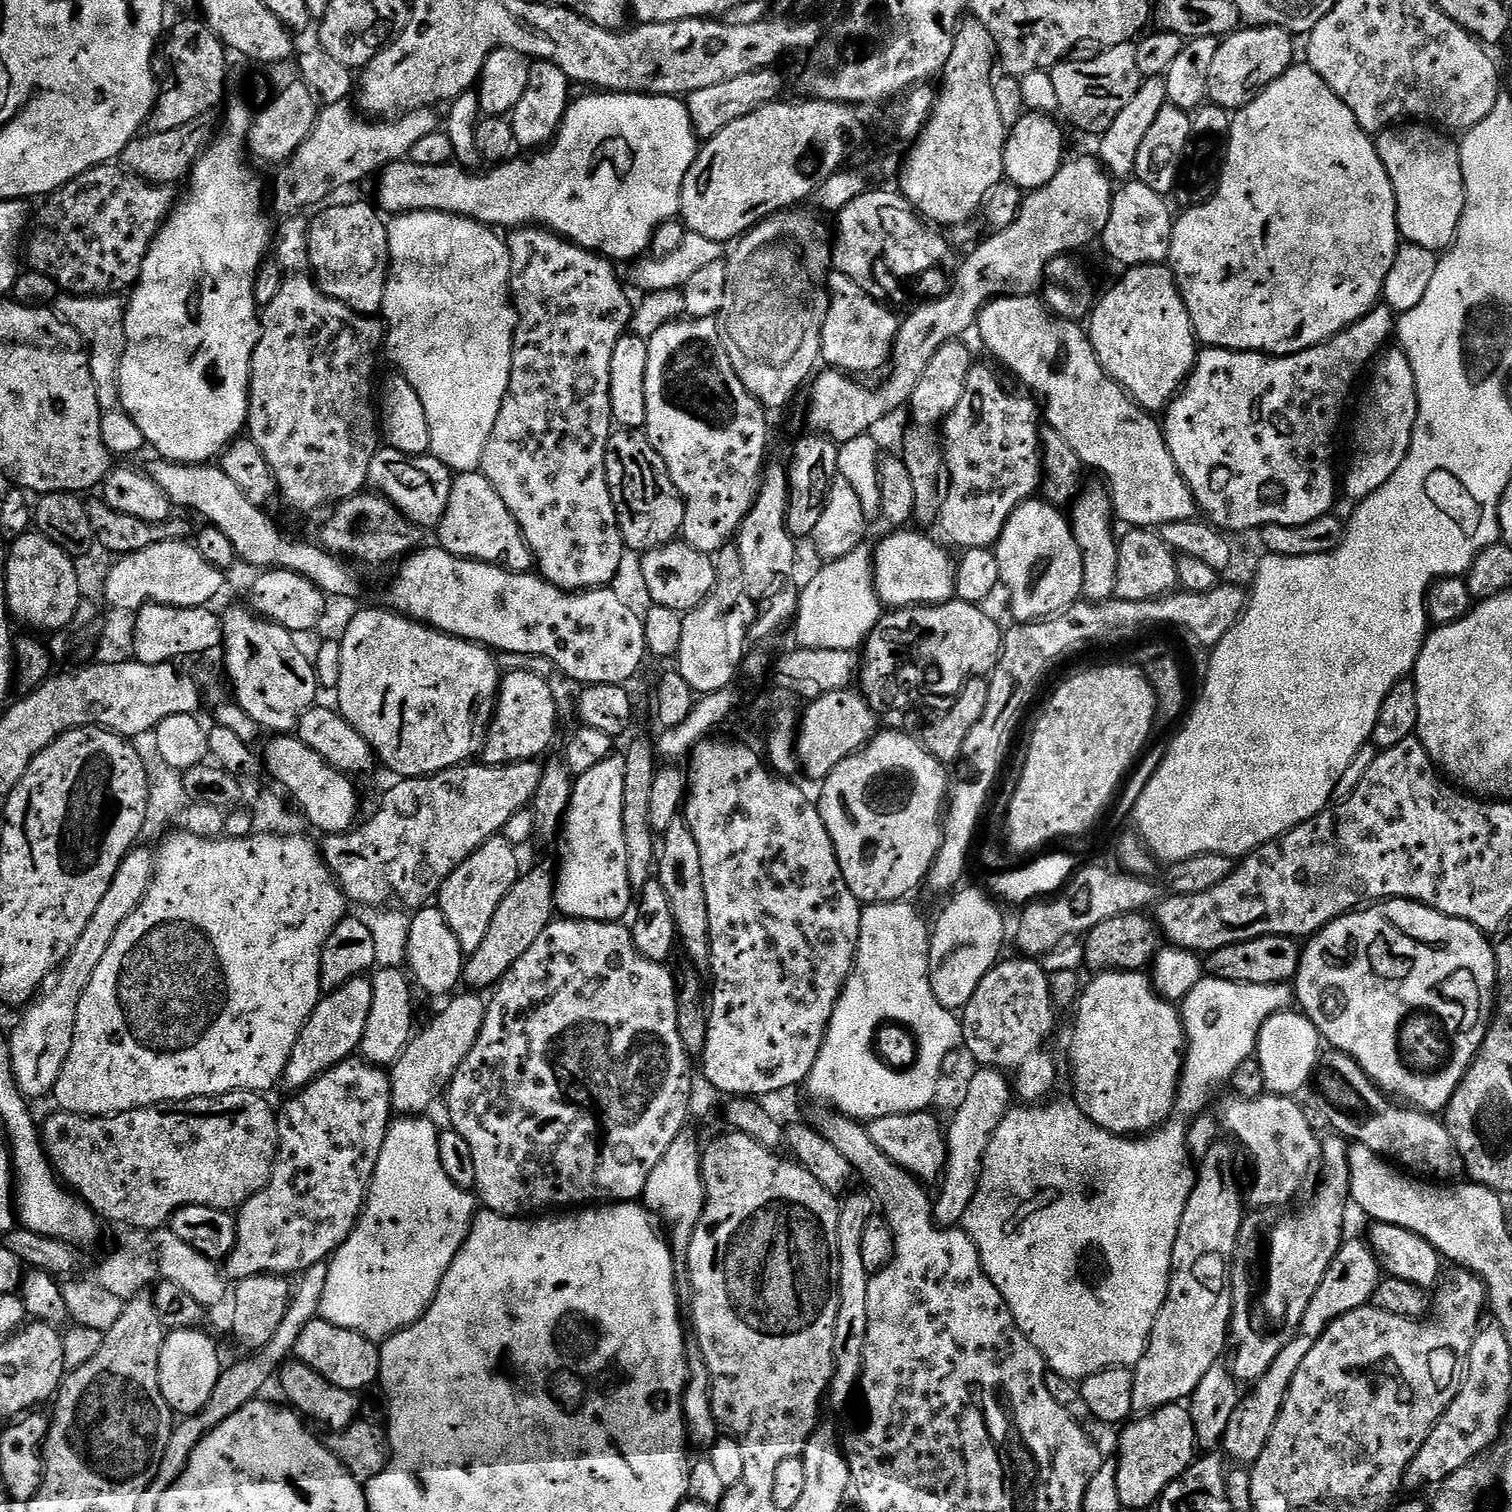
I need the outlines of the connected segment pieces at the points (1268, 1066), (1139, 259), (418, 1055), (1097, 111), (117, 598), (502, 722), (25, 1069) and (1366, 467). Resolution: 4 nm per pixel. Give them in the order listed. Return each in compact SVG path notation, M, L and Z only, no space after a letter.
M1285 1010L1276 1012L1262 1026L1256 1043L1255 1063L1260 1063L1264 1084L1269 1093L1277 1096L1295 1097L1308 1084L1316 1063L1320 1060L1320 1031L1312 1025L1303 1011Z
M1132 178L1121 183L1112 197L1110 222L1106 222L1102 237L1109 258L1123 266L1164 264L1170 254L1174 223L1174 212L1168 209L1168 202L1138 179Z
M465 993L455 995L452 998L454 1000L449 999L448 1006L413 1035L403 1054L391 1065L389 1080L392 1109L395 1113L421 1115L429 1111L432 1102L439 1094L441 1097L447 1085L451 1083L457 1067L473 1048L485 1018L487 1005L484 998L477 997L477 993Z
M1129 42L1105 52L1096 52L1089 60L1076 59L1080 58L1069 58L1050 70L1058 94L1058 106L1062 116L1074 127L1099 138L1140 88L1142 77L1136 61L1136 44Z
M163 540L133 556L119 557L106 578L103 603L120 612L135 614L143 604L169 604L179 608L202 608L211 605L212 599L224 588L225 573L215 568L194 546L185 552L172 552L173 541Z
M505 671L500 681L500 690L496 697L496 711L488 723L488 736L484 739L482 760L486 764L513 764L523 760L536 760L552 744L556 736L556 709L558 703L551 693L547 679L530 672Z
M136 846L128 853L118 866L118 870L112 879L110 890L106 890L106 898L98 902L98 910L94 910L94 918L90 918L90 926L82 930L82 938L78 938L76 949L64 959L63 964L52 973L44 982L44 987L36 993L34 999L23 1009L24 1017L16 1024L16 1029L11 1029L8 1045L10 1046L10 1058L14 1066L14 1078L22 1090L22 1094L29 1098L44 1096L55 1089L58 1078L62 1074L62 1066L70 1054L70 1046L74 1042L74 1026L78 1018L78 1002L90 986L90 978L94 978L94 970L98 970L98 962L102 962L102 954L106 954L106 949L110 947L110 942L114 942L114 934L118 934L118 926L134 914L134 910L144 901L144 896L148 893L148 887L152 881L152 875L156 869L156 857L153 849L148 846Z
M1399 346L1389 347L1380 353L1371 365L1372 377L1368 380L1368 389L1360 400L1360 409L1356 412L1356 429L1352 432L1352 440L1356 443L1356 449L1352 452L1352 461L1348 464L1348 473L1342 476L1342 492L1352 499L1352 502L1359 502L1374 490L1378 490L1402 466L1402 462L1408 456L1410 442L1414 434L1414 426L1418 418L1418 390L1414 382L1414 370L1410 370L1410 362L1406 358L1404 349Z

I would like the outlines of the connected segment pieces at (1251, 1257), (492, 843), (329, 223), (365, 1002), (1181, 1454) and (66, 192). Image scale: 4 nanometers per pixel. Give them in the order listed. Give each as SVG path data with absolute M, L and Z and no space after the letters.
M1331 1134L1332 1136L1324 1136L1320 1146L1320 1163L1322 1167L1318 1172L1318 1180L1320 1176L1320 1185L1316 1188L1316 1193L1312 1196L1312 1201L1305 1208L1300 1208L1297 1212L1284 1212L1275 1220L1272 1214L1264 1210L1256 1210L1251 1214L1245 1215L1240 1233L1236 1239L1236 1255L1232 1257L1232 1270L1230 1273L1230 1283L1232 1286L1232 1323L1230 1325L1230 1344L1236 1353L1232 1356L1232 1364L1230 1363L1230 1371L1237 1381L1255 1382L1262 1379L1266 1374L1266 1370L1270 1370L1270 1366L1274 1362L1274 1358L1278 1358L1278 1354L1282 1354L1282 1350L1292 1341L1293 1336L1300 1330L1302 1322L1302 1314L1306 1314L1306 1306L1310 1306L1310 1298L1314 1298L1314 1290L1318 1290L1318 1282L1322 1282L1322 1274L1326 1274L1326 1270L1330 1266L1330 1262L1334 1258L1334 1254L1338 1254L1340 1245L1345 1239L1344 1233L1344 1207L1350 1204L1348 1179L1350 1178L1350 1166L1348 1165L1348 1149L1345 1137L1339 1134Z
M502 834L492 836L444 880L438 893L438 907L446 918L450 930L454 930L454 938L458 938L458 946L466 954L478 950L482 946L482 938L486 938L486 930L490 930L490 921L494 919L494 910L498 910L498 902L506 898L510 886L520 877L522 865L516 857L517 845L512 844Z
M333 203L333 208L325 207L320 210L325 212L311 217L308 226L308 260L312 264L317 286L327 296L364 316L376 316L384 306L390 271L388 224L380 221L381 213L371 203L348 203Z
M355 976L336 991L321 995L318 1006L300 1031L294 1050L290 1050L290 1060L286 1062L282 1084L289 1088L289 1093L299 1092L359 1049L366 1030L366 1018L370 1018L370 1002L374 1002L372 982L364 976Z
M1183 1403L1171 1404L1133 1419L1124 1430L1120 1460L1115 1461L1118 1498L1125 1509L1153 1507L1169 1482L1177 1480L1194 1463L1198 1449L1192 1415Z
M116 162L100 164L97 168L86 170L47 197L41 203L44 205L40 209L35 209L31 217L30 231L26 236L27 267L31 271L54 278L60 289L73 296L127 293L140 279L142 262L161 226L178 203L176 191L172 186L151 184L149 180L135 176Z

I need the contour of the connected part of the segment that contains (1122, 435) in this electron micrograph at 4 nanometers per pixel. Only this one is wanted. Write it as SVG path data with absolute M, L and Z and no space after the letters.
M1033 294L1000 296L988 301L976 319L975 331L980 332L981 342L1029 388L1027 391L1038 398L1047 427L1062 434L1074 454L1078 454L1081 465L1105 476L1103 479L1112 493L1112 506L1119 519L1121 516L1132 528L1149 530L1159 529L1170 522L1197 519L1196 499L1192 497L1188 483L1180 476L1157 417L1145 412L1119 384L1108 377L1098 362L1087 331L1080 327L1079 323L1061 320L1047 311L1043 299Z

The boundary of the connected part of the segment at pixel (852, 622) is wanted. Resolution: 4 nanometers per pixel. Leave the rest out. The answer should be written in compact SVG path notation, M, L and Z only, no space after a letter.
M854 550L842 558L825 563L801 587L794 626L795 645L806 649L855 651L876 628L884 613L884 605L874 583L874 556L871 551Z

